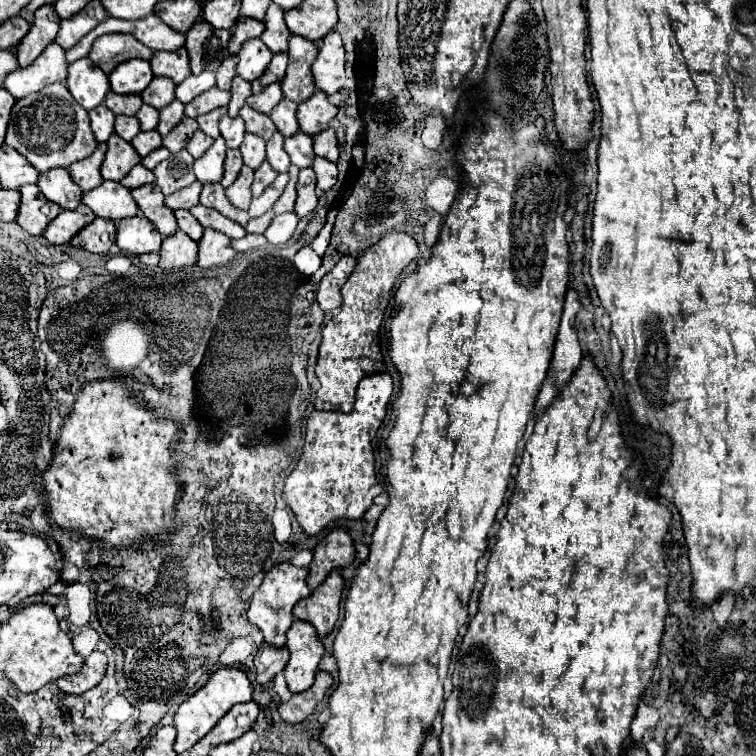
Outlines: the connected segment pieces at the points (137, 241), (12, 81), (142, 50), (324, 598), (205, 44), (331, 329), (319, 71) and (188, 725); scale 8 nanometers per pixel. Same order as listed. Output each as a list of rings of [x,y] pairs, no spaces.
[[[145,216],[123,218],[117,222],[117,240],[115,244],[125,254],[145,254],[159,250],[163,236],[155,232],[155,226]]]
[[[53,42],[45,48],[43,56],[39,56],[31,66],[17,68],[15,72],[11,72],[5,78],[3,88],[15,98],[23,98],[27,94],[39,92],[41,88],[53,82],[65,82],[65,78],[67,78],[65,50]]]
[[[105,34],[93,42],[93,48],[89,52],[91,62],[99,66],[105,74],[111,74],[111,70],[121,62],[133,58],[151,60],[151,56],[153,52],[131,34]]]
[[[339,570],[331,572],[323,582],[323,586],[319,586],[307,600],[301,600],[299,604],[295,604],[293,616],[297,620],[305,620],[313,624],[319,638],[327,636],[337,622],[343,588],[345,588],[345,582],[341,572]]]
[[[197,20],[185,36],[187,36],[185,48],[189,54],[189,64],[193,74],[201,74],[205,70],[215,72],[219,64],[229,56],[227,30],[215,30],[207,22]]]
[[[391,232],[383,236],[373,248],[365,250],[359,258],[353,274],[341,288],[343,306],[337,316],[323,328],[323,340],[319,346],[319,362],[315,374],[321,382],[315,398],[317,410],[351,412],[355,402],[355,390],[361,378],[377,372],[385,372],[385,360],[379,348],[379,326],[389,306],[391,288],[397,276],[417,258],[417,242],[405,232]]]
[[[329,32],[317,46],[317,58],[311,64],[317,90],[335,94],[345,84],[345,48],[337,32]]]
[[[219,668],[213,672],[209,682],[197,690],[189,700],[185,700],[179,710],[175,712],[175,728],[177,728],[177,740],[175,740],[175,752],[181,754],[189,750],[193,744],[197,744],[235,704],[249,702],[253,694],[251,682],[243,670],[237,668]]]

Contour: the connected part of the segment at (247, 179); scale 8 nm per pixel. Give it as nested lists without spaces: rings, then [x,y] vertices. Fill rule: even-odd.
[[[243,166],[239,172],[239,178],[225,188],[225,196],[229,198],[229,202],[241,210],[249,210],[251,204],[251,182],[253,182],[253,170]]]

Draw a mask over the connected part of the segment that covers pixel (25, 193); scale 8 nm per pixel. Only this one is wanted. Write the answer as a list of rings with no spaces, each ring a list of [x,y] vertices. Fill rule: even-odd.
[[[27,184],[19,188],[21,206],[17,212],[17,224],[29,234],[41,234],[45,226],[61,212],[55,202],[49,202],[37,184]]]

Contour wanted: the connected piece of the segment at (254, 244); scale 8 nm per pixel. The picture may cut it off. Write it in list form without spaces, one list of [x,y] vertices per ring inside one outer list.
[[[247,234],[241,240],[233,240],[231,246],[237,250],[237,252],[247,252],[251,248],[259,248],[259,246],[265,246],[267,239],[262,234]]]

